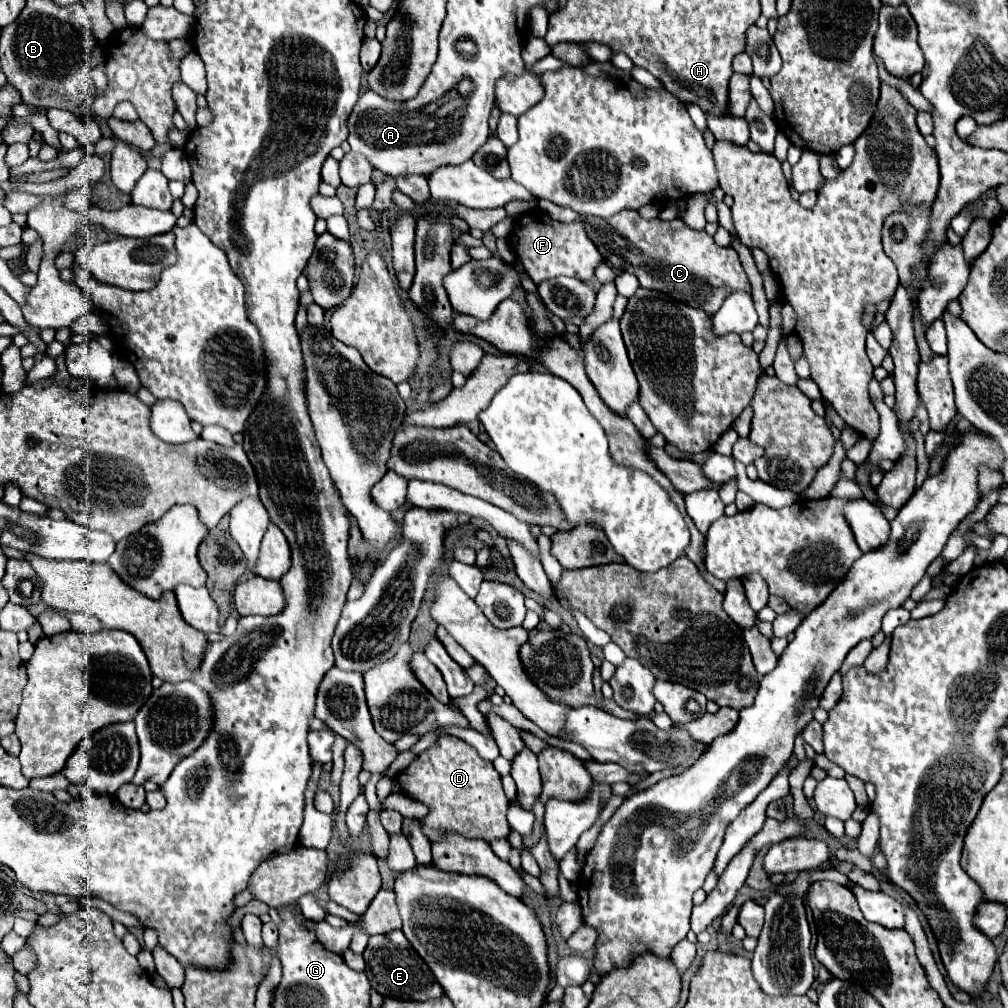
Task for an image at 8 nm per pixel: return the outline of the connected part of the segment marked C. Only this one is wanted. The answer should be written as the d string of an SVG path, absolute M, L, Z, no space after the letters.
M539 200L539 206L559 222L585 222L591 242L597 246L605 262L617 270L637 276L643 288L671 294L687 306L701 308L705 314L715 314L733 290L749 292L747 274L733 248L723 248L713 242L705 230L693 230L683 220L663 222L643 220L637 210L623 210L611 218L579 216L571 208L555 206L549 200Z

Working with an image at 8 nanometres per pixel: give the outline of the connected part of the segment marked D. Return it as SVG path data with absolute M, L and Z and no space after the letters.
M441 736L435 746L421 752L415 762L403 770L397 784L431 808L429 816L423 818L423 832L433 842L443 832L457 832L465 838L483 838L487 842L509 836L507 806L509 800L501 786L501 776L489 760L483 760L473 746L455 736Z

